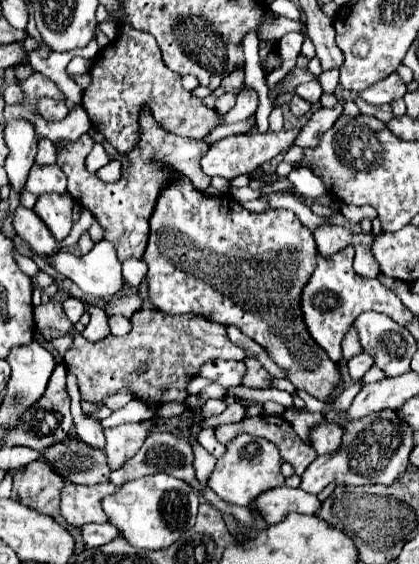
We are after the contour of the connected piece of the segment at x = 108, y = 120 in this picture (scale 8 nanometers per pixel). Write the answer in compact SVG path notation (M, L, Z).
M125 23L117 39L113 39L103 51L99 51L93 67L89 69L91 83L83 91L81 107L85 109L91 125L101 131L121 155L133 151L133 145L137 145L137 137L141 133L137 121L143 107L151 109L155 121L165 131L181 137L203 139L217 125L221 125L219 113L205 107L201 99L183 89L181 77L165 67L161 51L155 43L157 41L153 35L137 31Z

